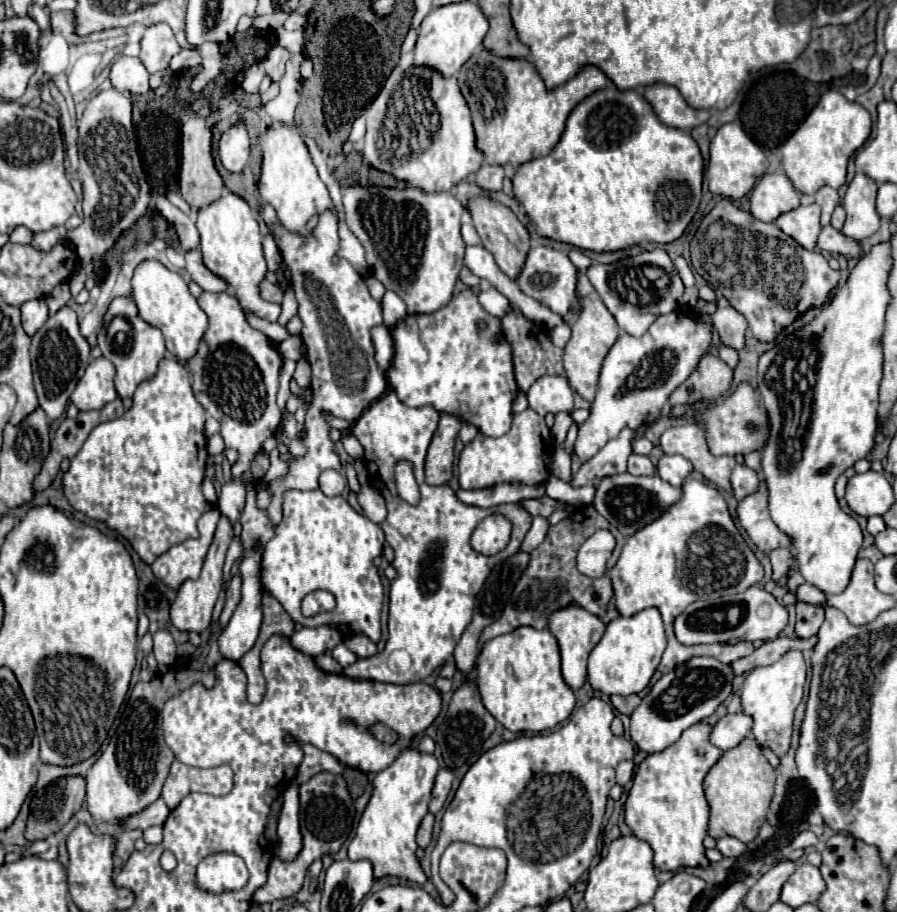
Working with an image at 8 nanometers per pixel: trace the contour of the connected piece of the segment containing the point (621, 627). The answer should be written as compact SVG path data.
M646 608L636 612L630 618L618 616L606 626L604 636L594 646L588 658L588 682L594 690L600 690L602 694L638 694L642 692L652 674L656 672L662 652L666 648L666 634L662 616L656 608Z

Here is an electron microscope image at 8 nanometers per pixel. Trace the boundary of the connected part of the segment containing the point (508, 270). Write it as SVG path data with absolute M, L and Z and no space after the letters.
M474 196L474 198L470 198L468 200L468 212L470 212L474 228L478 230L480 238L482 238L484 248L494 256L496 264L500 266L500 270L506 276L516 278L518 270L522 268L522 262L526 260L526 254L530 250L528 230L520 224L520 220L514 216L514 212L508 206L504 206L504 204L496 202L496 200L490 200L486 196Z

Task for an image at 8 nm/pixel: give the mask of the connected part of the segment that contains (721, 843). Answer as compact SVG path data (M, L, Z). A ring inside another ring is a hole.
M724 836L720 840L716 840L716 848L724 854L724 856L740 856L744 850L746 850L746 844L740 842L738 838L730 838L730 836Z

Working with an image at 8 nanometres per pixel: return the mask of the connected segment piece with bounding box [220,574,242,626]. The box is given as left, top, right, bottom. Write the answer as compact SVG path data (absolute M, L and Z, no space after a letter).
M240 574L232 576L232 580L230 580L228 588L226 588L226 602L224 602L224 608L222 608L222 614L220 614L220 626L226 626L226 622L234 614L234 610L236 610L236 606L240 602L240 586L242 586Z

